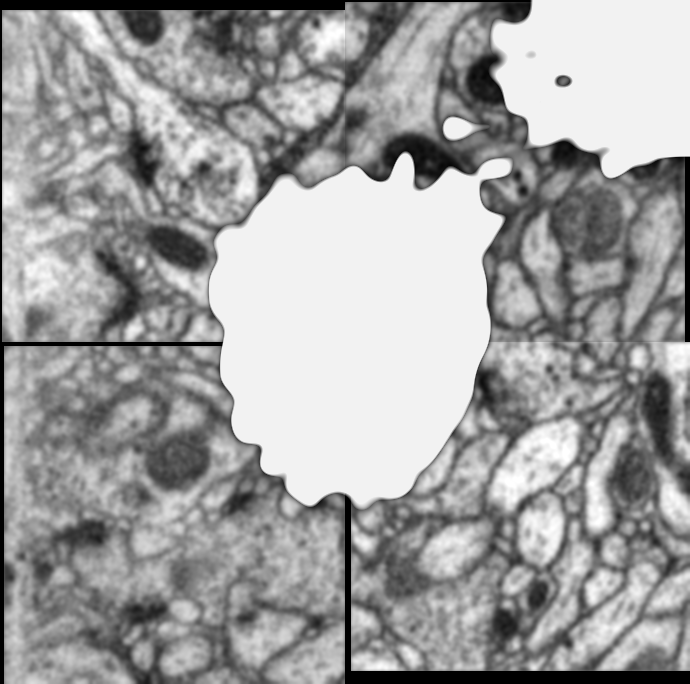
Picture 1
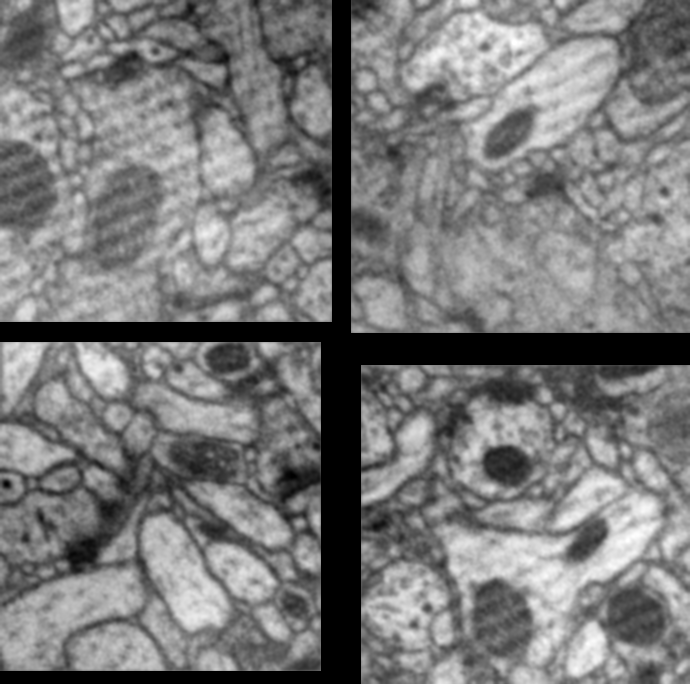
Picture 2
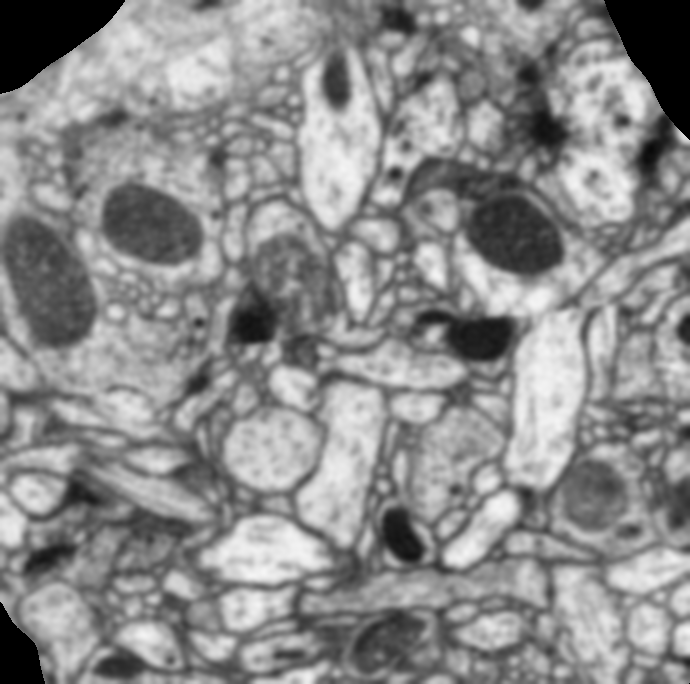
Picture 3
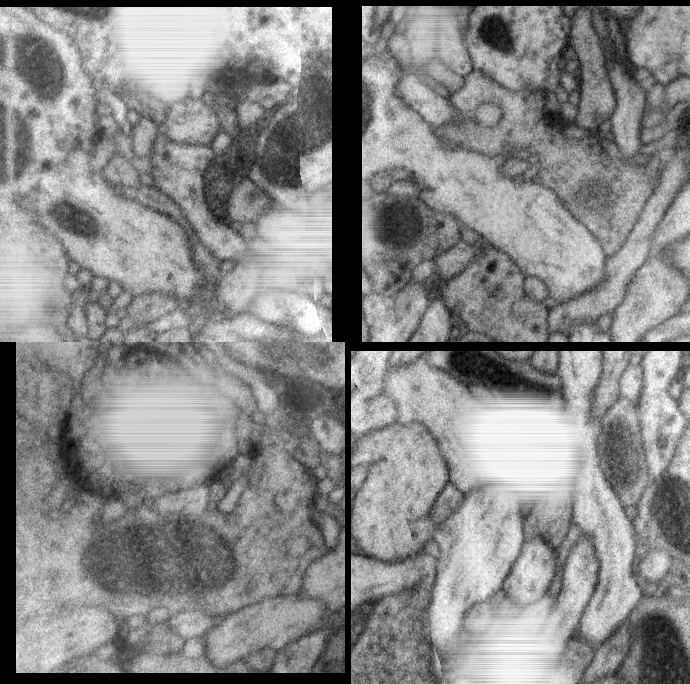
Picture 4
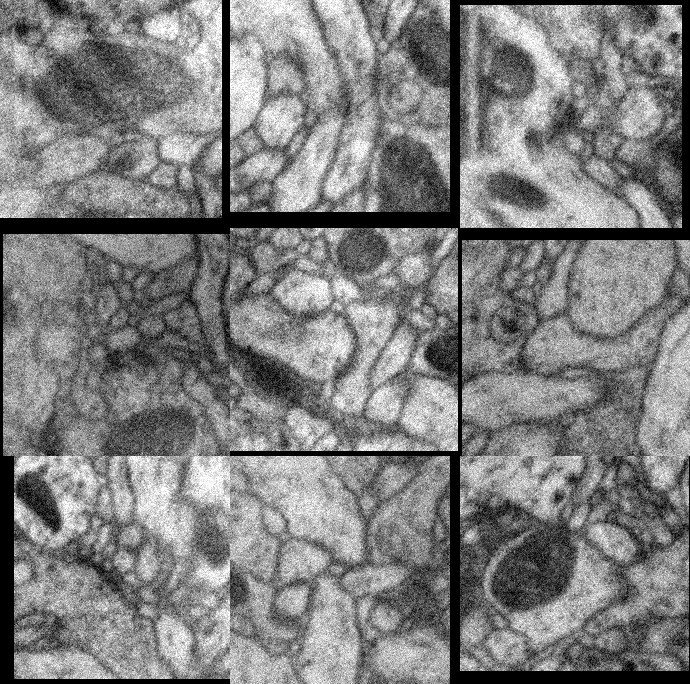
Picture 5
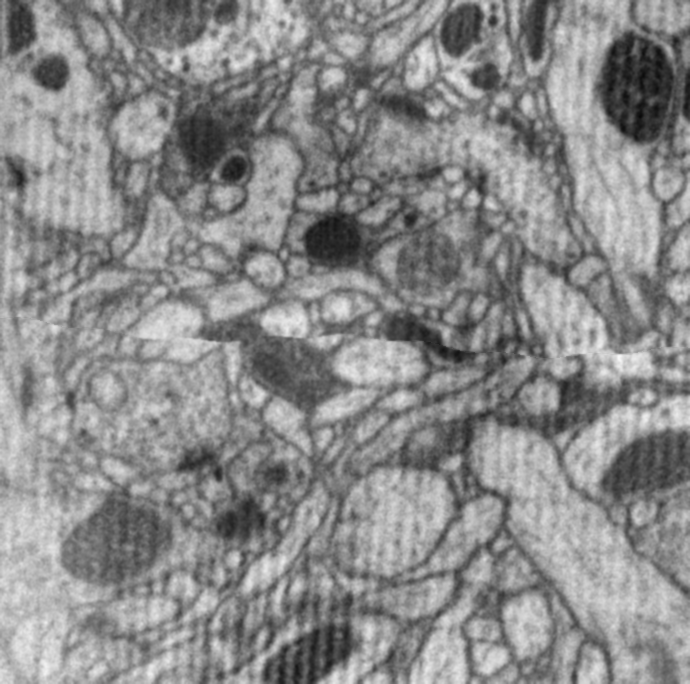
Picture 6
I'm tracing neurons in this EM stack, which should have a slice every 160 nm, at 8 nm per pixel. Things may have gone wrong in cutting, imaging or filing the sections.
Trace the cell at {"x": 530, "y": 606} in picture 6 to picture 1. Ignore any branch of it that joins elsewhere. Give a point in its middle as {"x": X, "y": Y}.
{"x": 542, "y": 525}

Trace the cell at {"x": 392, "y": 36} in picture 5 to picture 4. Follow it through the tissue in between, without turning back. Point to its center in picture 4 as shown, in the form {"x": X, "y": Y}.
{"x": 663, "y": 423}

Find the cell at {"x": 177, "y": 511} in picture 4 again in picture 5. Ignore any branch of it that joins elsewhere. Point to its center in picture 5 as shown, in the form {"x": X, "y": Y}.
{"x": 166, "y": 27}

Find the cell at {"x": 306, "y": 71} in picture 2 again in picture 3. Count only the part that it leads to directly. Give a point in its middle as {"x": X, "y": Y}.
{"x": 40, "y": 495}

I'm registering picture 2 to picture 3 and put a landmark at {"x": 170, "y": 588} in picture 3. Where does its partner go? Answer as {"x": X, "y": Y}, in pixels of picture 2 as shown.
{"x": 293, "y": 656}

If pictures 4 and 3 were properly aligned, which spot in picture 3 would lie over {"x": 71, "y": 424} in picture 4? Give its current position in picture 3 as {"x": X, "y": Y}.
{"x": 122, "y": 121}

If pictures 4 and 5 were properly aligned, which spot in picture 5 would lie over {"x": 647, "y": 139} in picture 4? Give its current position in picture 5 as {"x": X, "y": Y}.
{"x": 186, "y": 598}

